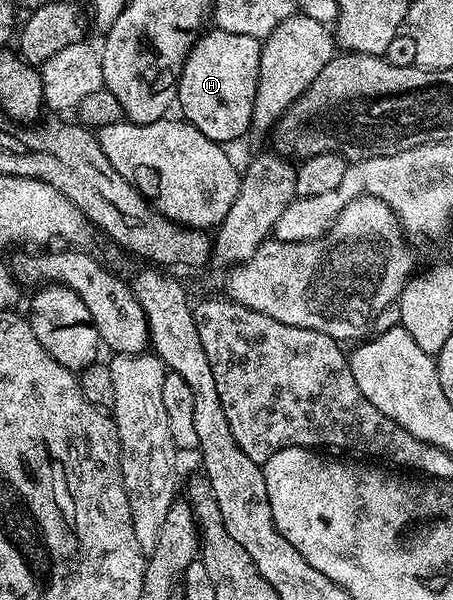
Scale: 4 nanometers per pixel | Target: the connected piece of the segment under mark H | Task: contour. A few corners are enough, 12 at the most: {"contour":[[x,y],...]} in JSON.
{"contour":[[215,28],[184,61],[183,121],[221,144],[251,129],[261,39]]}

